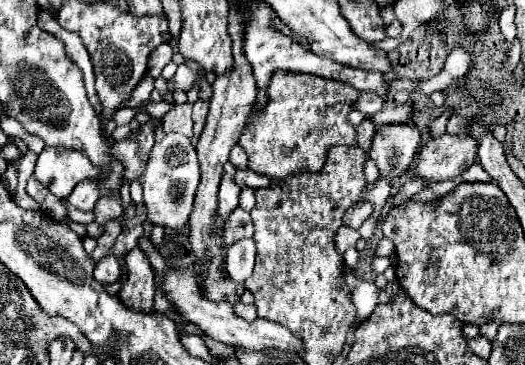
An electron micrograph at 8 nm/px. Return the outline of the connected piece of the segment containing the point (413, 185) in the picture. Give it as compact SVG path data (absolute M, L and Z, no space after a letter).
M412 178L404 184L402 190L398 194L395 194L395 196L389 200L389 206L399 206L399 204L406 201L412 195L419 193L423 188L423 178Z

